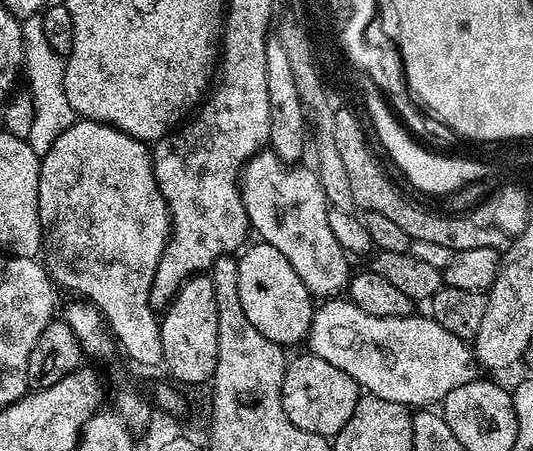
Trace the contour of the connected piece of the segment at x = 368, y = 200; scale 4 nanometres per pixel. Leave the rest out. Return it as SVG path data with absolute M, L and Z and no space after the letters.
M336 114L334 117L334 145L338 145L338 153L342 156L342 166L346 169L350 180L350 189L354 193L354 201L361 212L382 213L382 217L390 217L390 221L402 225L402 229L406 229L406 233L412 240L446 245L446 249L450 249L453 253L462 249L486 249L487 247L501 253L508 250L510 236L502 233L502 229L489 227L487 222L481 221L479 218L477 218L478 220L466 219L470 217L465 217L463 214L435 215L434 212L427 211L426 208L419 207L416 203L411 203L384 176L384 171L380 168L379 161L372 156L368 143L370 143L369 136L360 132L352 116Z

